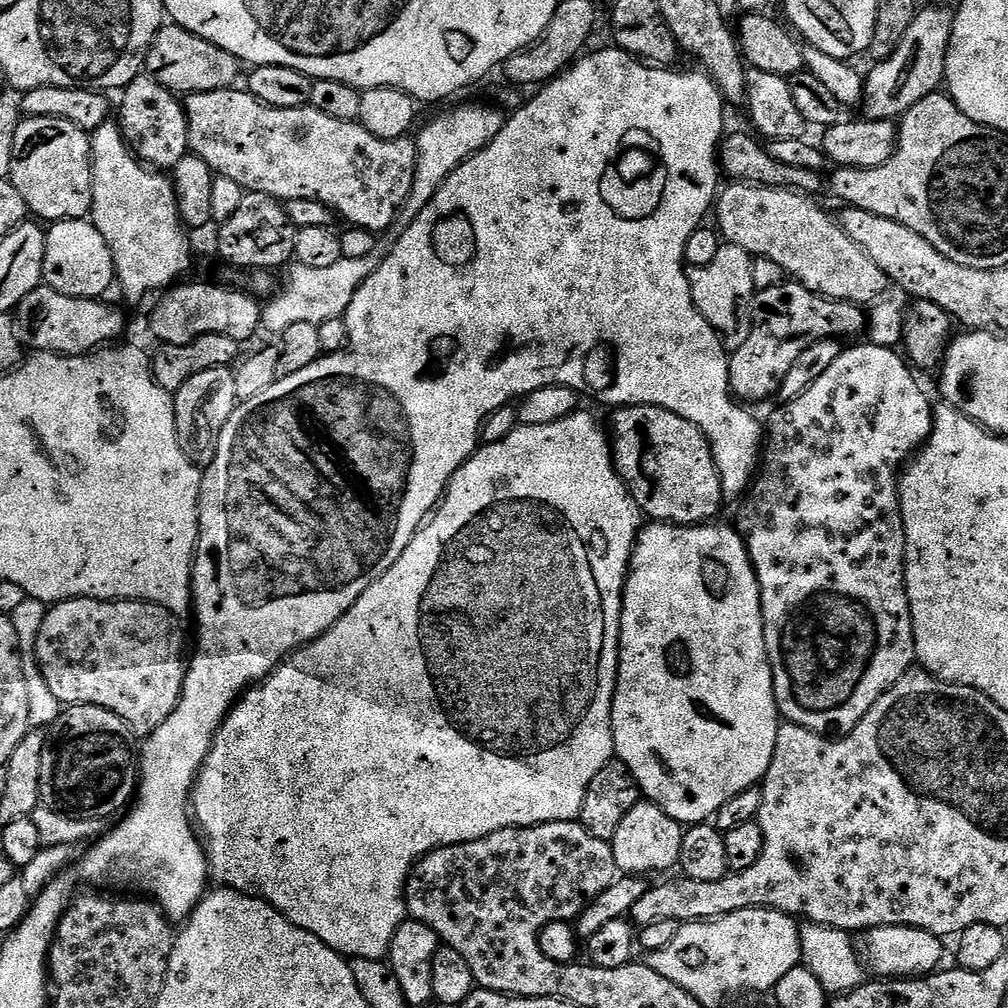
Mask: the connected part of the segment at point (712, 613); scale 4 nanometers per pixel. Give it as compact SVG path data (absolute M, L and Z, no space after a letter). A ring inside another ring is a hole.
M648 522L640 529L632 547L632 560L628 564L628 578L624 582L624 605L620 611L620 665L616 667L616 693L612 699L612 733L616 756L634 774L645 801L657 804L681 826L703 824L715 817L716 811L734 794L757 787L774 758L774 746L782 723L776 706L772 667L768 661L762 602L756 571L748 548L735 527L727 528L721 522L706 524L662 524Z

